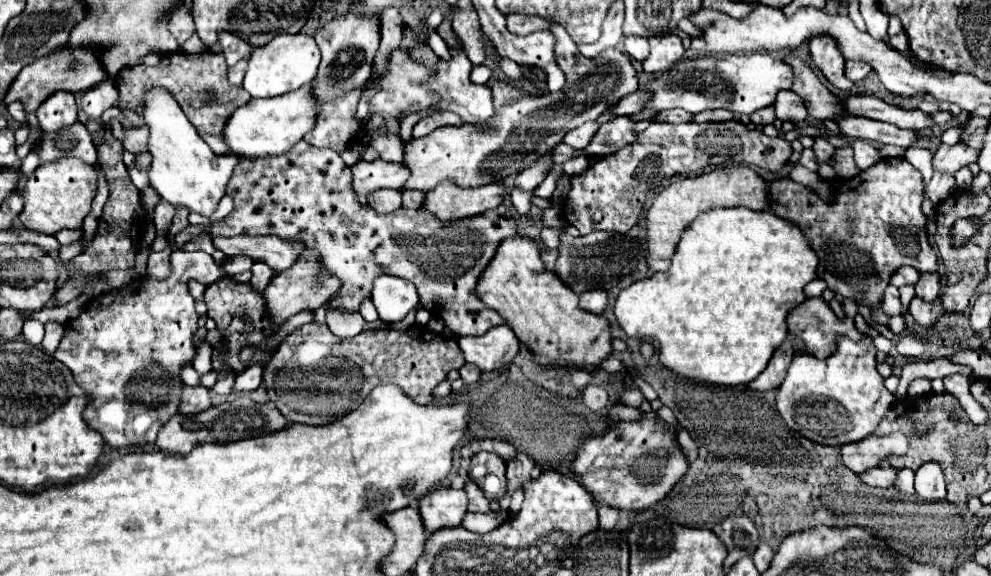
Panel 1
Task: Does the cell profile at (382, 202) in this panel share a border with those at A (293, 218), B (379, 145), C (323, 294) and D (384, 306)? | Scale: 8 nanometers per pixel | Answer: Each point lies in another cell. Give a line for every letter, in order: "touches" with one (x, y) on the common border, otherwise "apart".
A: touches (382, 213)
B: apart
C: apart
D: apart

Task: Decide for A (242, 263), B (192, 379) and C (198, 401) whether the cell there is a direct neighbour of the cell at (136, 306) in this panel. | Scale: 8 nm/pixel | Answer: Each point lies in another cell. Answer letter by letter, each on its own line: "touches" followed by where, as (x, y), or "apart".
A: touches (221, 269)
B: touches (180, 373)
C: touches (180, 399)

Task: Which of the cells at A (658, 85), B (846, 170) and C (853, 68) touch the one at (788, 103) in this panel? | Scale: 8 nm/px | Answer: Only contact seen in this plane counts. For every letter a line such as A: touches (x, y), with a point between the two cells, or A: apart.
A: touches (778, 93)
B: apart
C: apart

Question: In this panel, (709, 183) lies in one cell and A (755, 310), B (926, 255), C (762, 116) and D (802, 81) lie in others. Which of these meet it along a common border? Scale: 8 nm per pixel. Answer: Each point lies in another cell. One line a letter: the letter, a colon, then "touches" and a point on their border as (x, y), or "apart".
A: touches (698, 216)
B: touches (771, 196)
C: apart
D: apart

